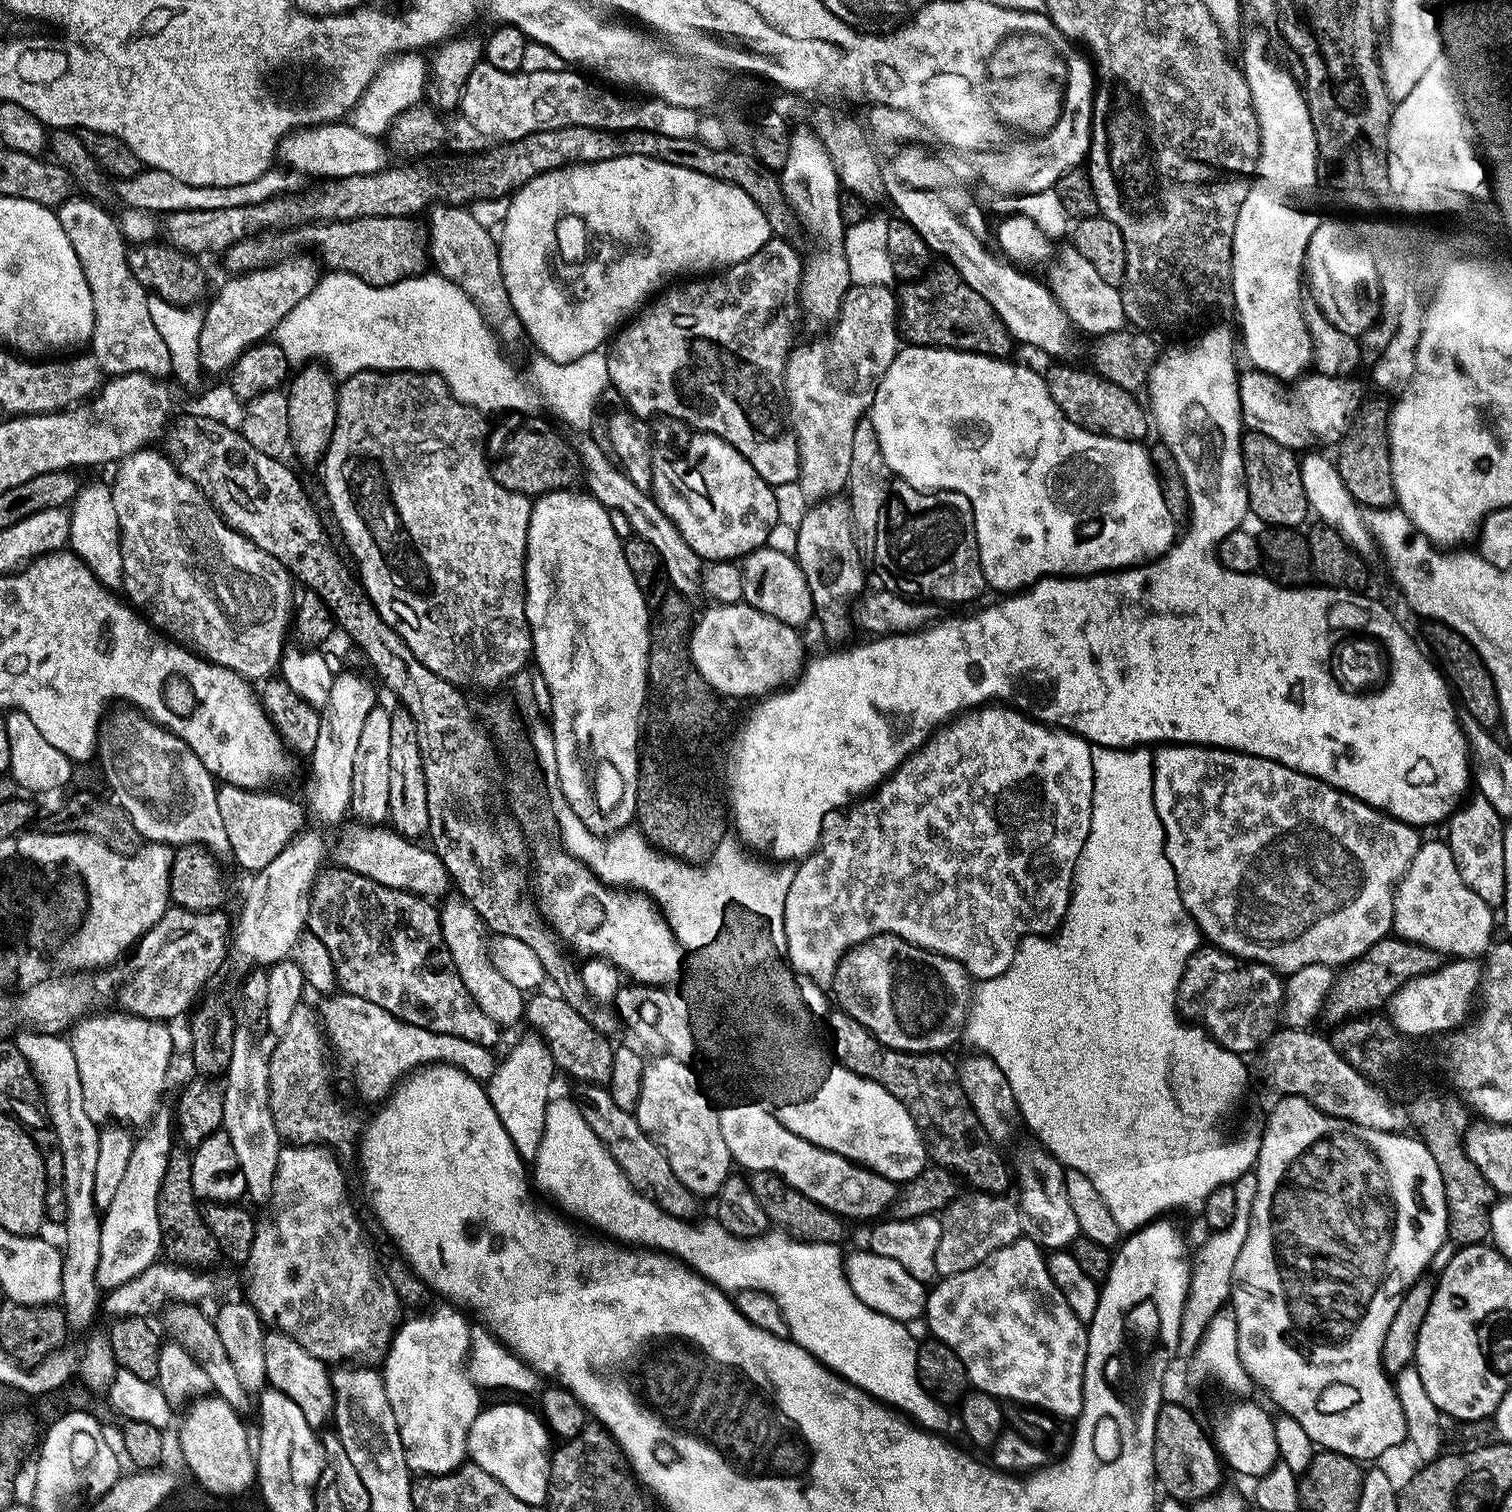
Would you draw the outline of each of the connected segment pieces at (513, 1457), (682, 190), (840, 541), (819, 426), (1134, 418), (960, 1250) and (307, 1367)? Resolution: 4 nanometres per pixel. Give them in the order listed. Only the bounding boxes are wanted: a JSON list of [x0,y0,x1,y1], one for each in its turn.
[[468,1404,554,1510],[498,156,774,364],[794,498,865,632],[785,287,902,500],[1046,368,1150,444],[938,1194,1025,1277],[264,1330,336,1430]]

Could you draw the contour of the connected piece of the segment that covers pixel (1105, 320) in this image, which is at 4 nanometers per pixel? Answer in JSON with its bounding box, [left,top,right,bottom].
[1050,246,1128,338]

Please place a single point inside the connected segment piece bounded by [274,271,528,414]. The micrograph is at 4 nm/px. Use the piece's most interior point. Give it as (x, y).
(427, 324)

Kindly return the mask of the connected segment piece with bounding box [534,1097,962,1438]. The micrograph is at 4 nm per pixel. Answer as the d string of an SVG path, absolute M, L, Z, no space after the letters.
M555 1097L547 1108L547 1132L543 1136L543 1147L534 1161L534 1182L564 1209L580 1216L598 1227L608 1230L619 1243L638 1248L655 1248L657 1251L676 1257L687 1263L693 1271L711 1281L717 1288L729 1294L742 1292L767 1292L776 1298L780 1311L784 1313L785 1327L793 1343L806 1349L821 1364L827 1365L836 1375L848 1383L867 1392L881 1404L903 1414L925 1432L945 1438L951 1432L959 1433L962 1425L952 1416L947 1407L941 1406L931 1392L920 1382L918 1374L918 1340L911 1336L909 1325L886 1318L866 1306L855 1294L847 1274L846 1256L835 1244L807 1244L793 1239L787 1233L771 1231L763 1237L742 1240L730 1234L717 1220L706 1224L693 1224L680 1220L662 1210L652 1199L636 1191L625 1172L621 1170L604 1143L586 1122L583 1109L573 1100Z

